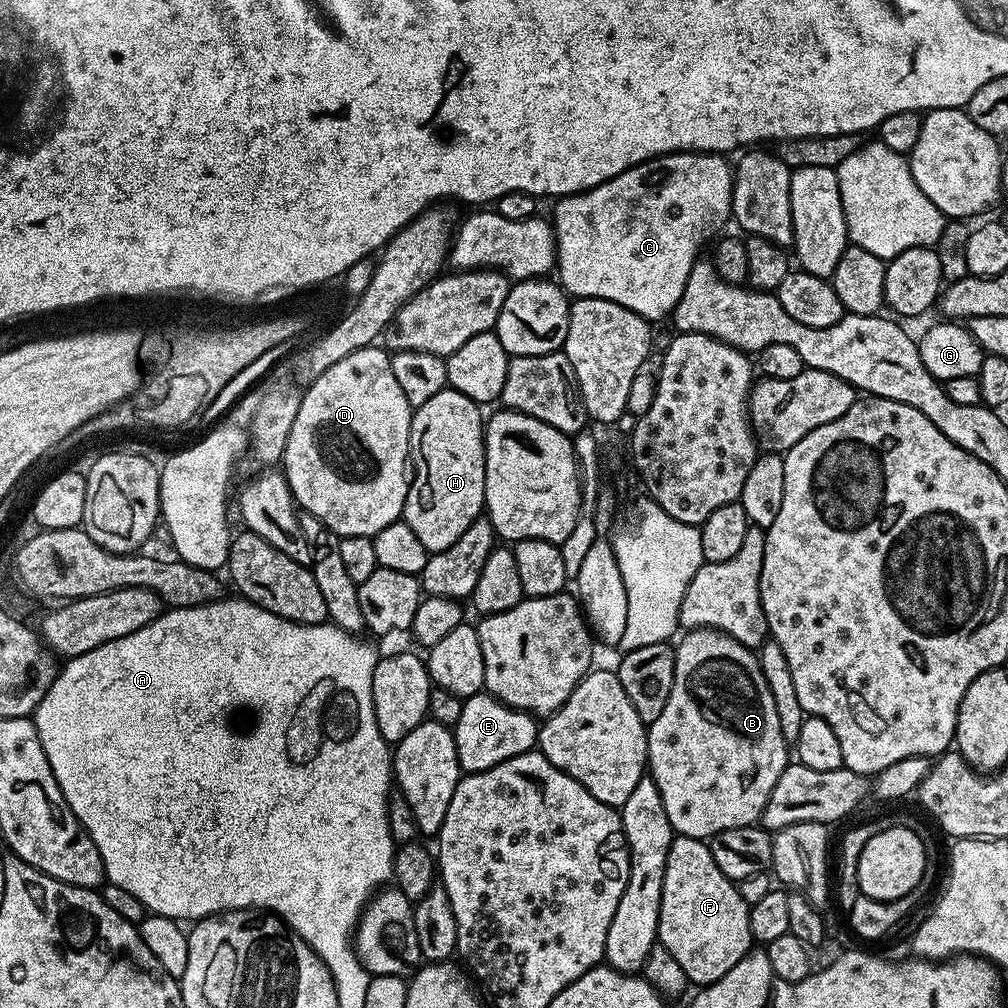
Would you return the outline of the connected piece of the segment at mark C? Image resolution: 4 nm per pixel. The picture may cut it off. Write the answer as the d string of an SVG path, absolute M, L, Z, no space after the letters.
M671 152L668 156L656 156L652 160L642 162L633 168L625 168L622 174L602 182L588 192L576 192L573 196L562 196L555 201L556 209L550 215L552 231L556 234L556 266L555 271L560 272L558 283L569 297L593 296L610 302L618 302L618 306L626 306L626 310L634 310L643 320L657 322L663 318L671 317L676 303L682 298L682 290L686 286L686 278L690 270L698 263L700 251L721 231L724 223L729 223L732 211L732 174L731 163L727 164L723 155L715 152Z

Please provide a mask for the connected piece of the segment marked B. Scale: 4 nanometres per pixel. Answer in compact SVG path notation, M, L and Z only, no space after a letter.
M694 628L685 631L679 637L680 644L675 645L676 665L674 666L674 686L670 690L670 698L666 698L666 706L662 714L654 718L648 730L648 766L650 778L658 786L658 794L662 794L662 806L666 806L666 818L670 818L673 833L689 836L695 840L707 841L719 832L734 830L734 826L756 824L762 810L770 798L770 790L774 790L774 782L782 778L782 770L790 763L790 744L782 734L782 726L778 726L778 710L774 710L774 694L770 694L770 686L766 686L766 678L760 669L757 653L753 649L742 646L734 638L730 638L717 628Z

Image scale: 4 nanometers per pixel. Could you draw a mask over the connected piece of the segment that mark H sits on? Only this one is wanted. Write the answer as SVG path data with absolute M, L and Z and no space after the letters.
M444 387L434 398L415 409L410 422L410 483L404 503L403 523L418 534L418 542L428 553L441 552L485 511L484 425L481 405L466 394Z

